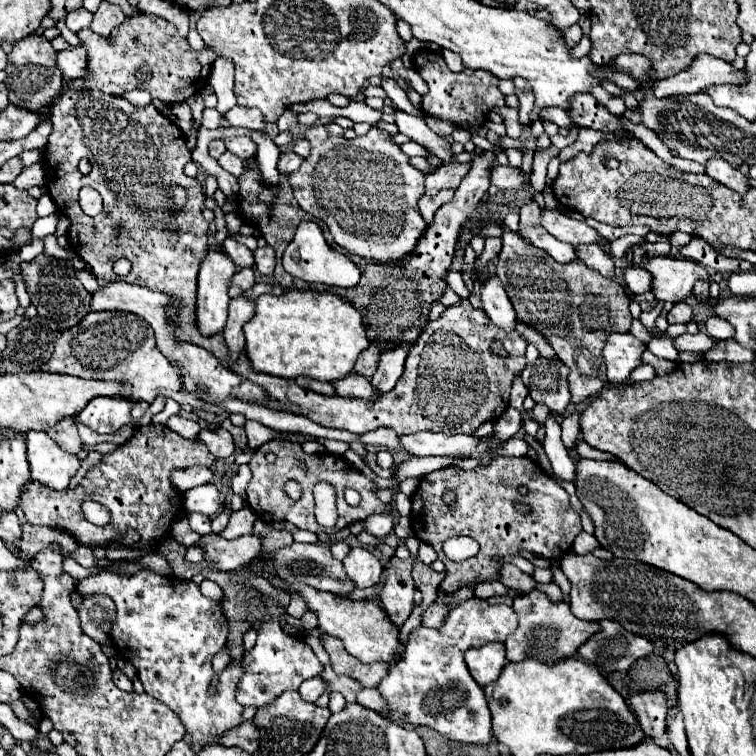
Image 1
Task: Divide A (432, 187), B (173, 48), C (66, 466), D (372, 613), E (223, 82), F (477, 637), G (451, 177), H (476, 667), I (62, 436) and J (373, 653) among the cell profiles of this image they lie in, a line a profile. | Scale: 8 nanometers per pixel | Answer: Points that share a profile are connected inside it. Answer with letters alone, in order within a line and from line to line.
A G
B
C
D J
E
F
H
I

